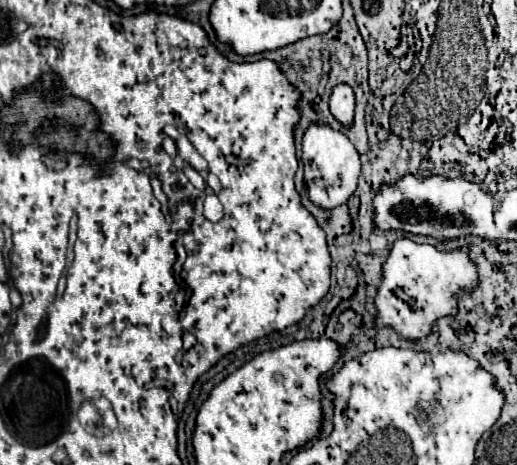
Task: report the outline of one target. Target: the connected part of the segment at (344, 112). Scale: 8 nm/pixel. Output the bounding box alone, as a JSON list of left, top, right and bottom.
[330,84,354,128]

